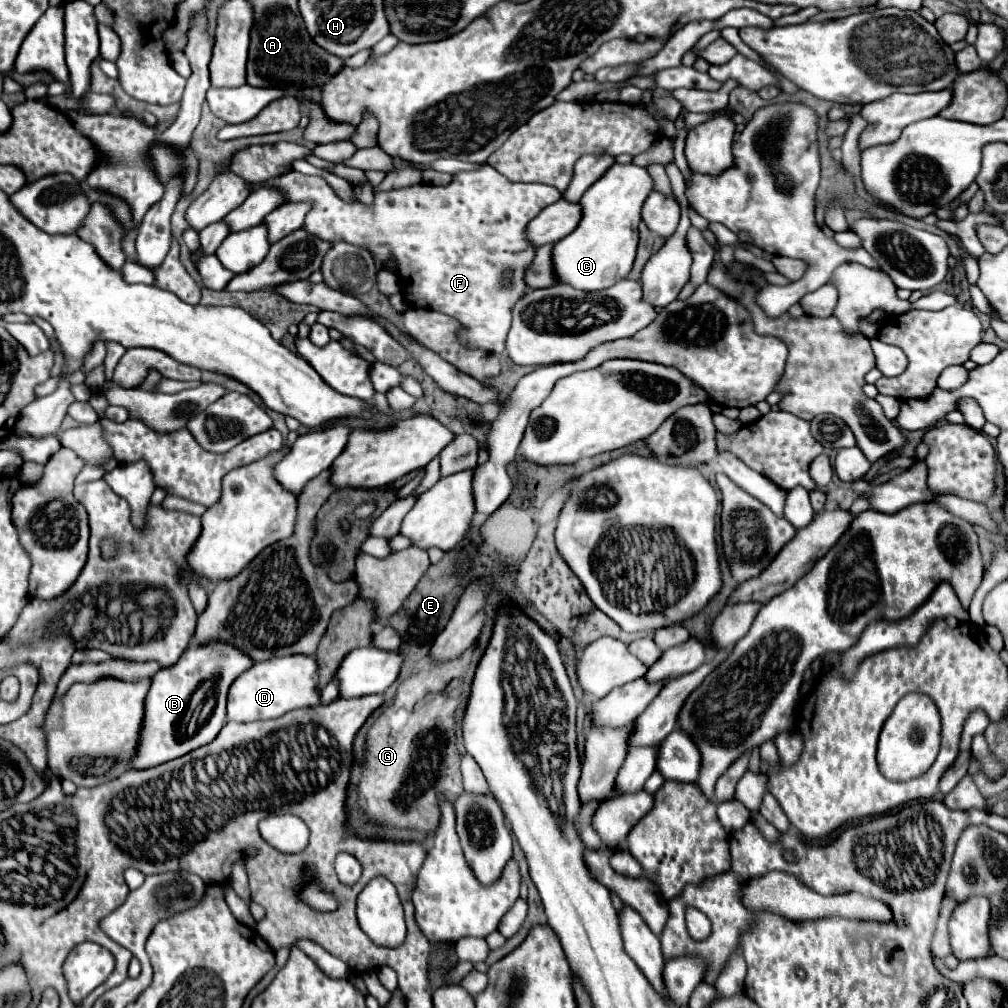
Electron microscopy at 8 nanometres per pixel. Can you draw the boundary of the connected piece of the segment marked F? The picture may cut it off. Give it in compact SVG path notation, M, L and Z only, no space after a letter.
M485 164L481 170L475 170L475 172L459 172L455 174L453 182L447 184L447 186L433 186L433 184L415 184L415 186L407 186L407 188L397 188L397 190L385 190L385 192L375 192L375 200L373 204L363 204L361 200L353 200L353 202L347 202L343 200L321 176L305 176L301 172L295 172L295 170L289 170L287 174L281 174L277 178L269 178L261 184L249 184L251 186L251 192L255 192L257 188L273 188L273 190L279 190L283 196L285 196L285 202L311 202L311 210L309 214L305 216L305 224L303 224L303 230L309 232L311 236L317 236L319 240L325 240L325 242L349 242L353 246L359 246L359 248L367 248L371 252L371 256L379 262L379 264L385 264L385 260L395 260L397 264L397 270L399 270L399 284L401 284L401 294L405 298L405 302L413 308L427 308L427 310L437 310L441 314L447 314L447 316L453 316L457 322L459 322L459 330L457 330L457 340L461 344L465 344L467 348L483 348L487 352L503 352L505 350L505 336L509 332L509 326L511 326L511 306L525 294L527 286L523 282L523 272L525 268L529 266L529 260L533 260L535 256L535 248L525 240L525 226L529 220L533 220L545 206L557 202L561 198L561 192L553 186L545 186L545 184L515 184L515 182L509 182L503 174L499 174L495 168L491 168L489 164Z

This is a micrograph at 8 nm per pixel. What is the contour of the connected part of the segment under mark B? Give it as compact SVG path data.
M209 644L209 648L187 648L181 656L181 660L173 668L163 668L151 678L151 688L145 698L145 720L139 730L139 744L135 748L131 768L133 770L147 770L149 766L157 766L163 762L169 762L177 756L183 756L199 746L209 744L217 732L225 726L225 700L227 690L233 684L233 680L251 668L253 662L249 656L243 656L243 652L237 652L235 648L221 648L221 644Z

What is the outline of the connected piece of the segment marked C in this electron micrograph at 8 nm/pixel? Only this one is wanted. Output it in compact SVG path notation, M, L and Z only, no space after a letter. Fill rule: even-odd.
M613 164L579 200L581 206L581 222L579 226L565 236L563 240L559 240L553 246L553 272L555 278L561 284L569 284L577 290L583 292L595 292L595 290L605 290L611 288L613 284L617 284L619 280L627 278L635 260L635 250L637 250L637 242L639 242L639 220L641 220L641 206L645 202L645 198L649 196L649 192L653 190L653 182L649 178L649 174L645 172L645 168L635 166L635 164Z

